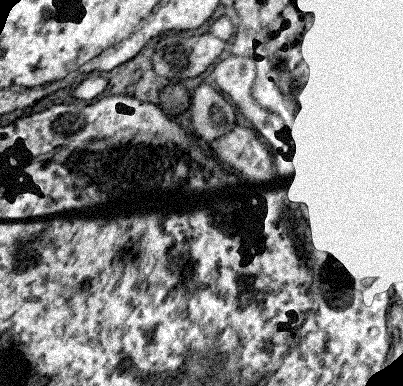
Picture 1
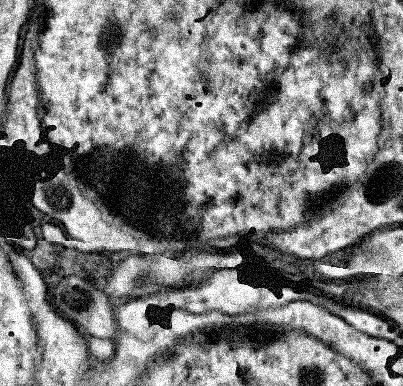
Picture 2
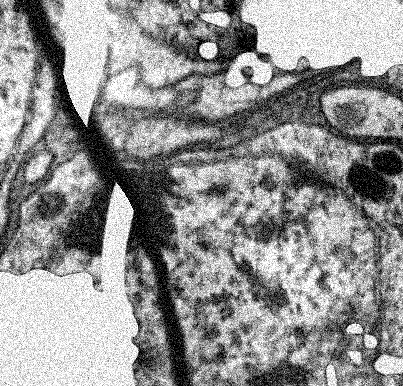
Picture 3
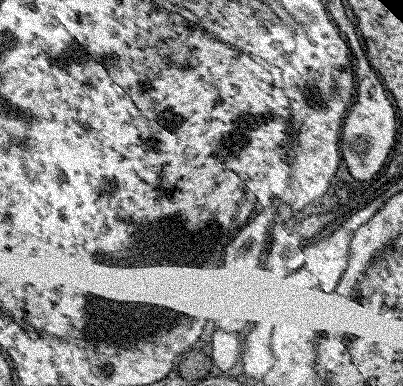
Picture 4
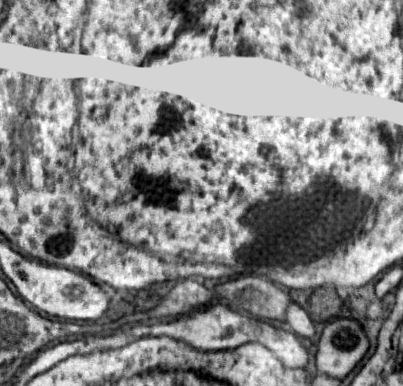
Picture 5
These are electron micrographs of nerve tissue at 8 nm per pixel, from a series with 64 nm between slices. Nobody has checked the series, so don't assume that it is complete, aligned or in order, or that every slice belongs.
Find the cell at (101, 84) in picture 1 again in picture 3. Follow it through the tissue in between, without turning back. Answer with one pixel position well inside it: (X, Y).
(35, 167)

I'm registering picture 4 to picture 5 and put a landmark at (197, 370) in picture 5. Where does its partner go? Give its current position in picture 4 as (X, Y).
(355, 293)

